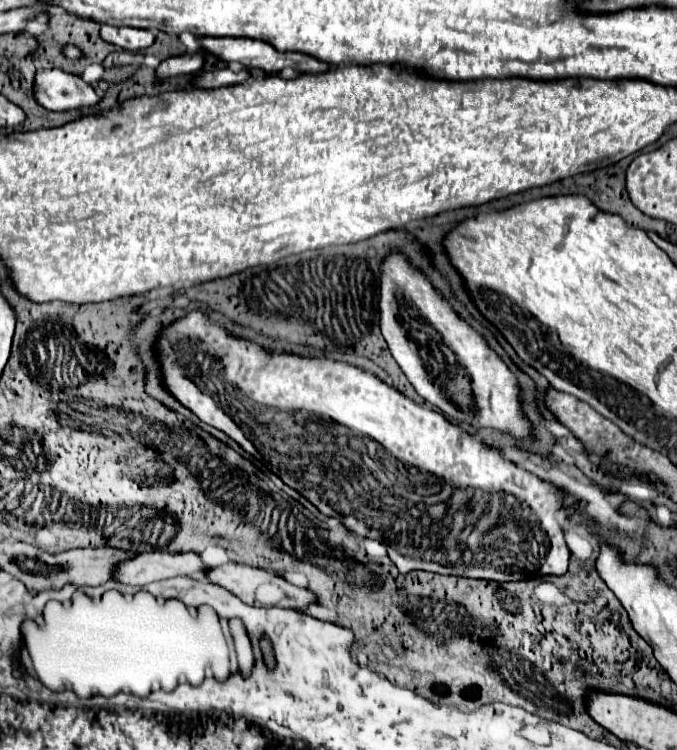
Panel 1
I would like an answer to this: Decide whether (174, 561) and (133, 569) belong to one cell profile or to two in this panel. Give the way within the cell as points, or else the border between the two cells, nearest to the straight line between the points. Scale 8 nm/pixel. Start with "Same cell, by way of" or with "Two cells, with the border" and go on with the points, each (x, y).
Same cell, by way of (153, 559)

